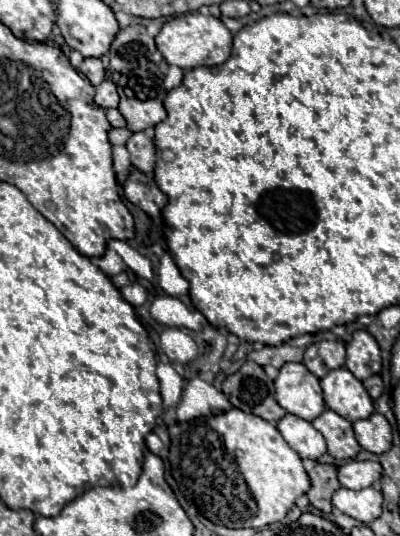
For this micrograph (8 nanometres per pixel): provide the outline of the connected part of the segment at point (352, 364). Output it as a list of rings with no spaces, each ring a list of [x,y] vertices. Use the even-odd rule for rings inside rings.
[[[356,330],[352,334],[352,342],[346,344],[346,368],[358,378],[364,380],[374,376],[382,368],[380,346],[372,334],[366,330]]]

